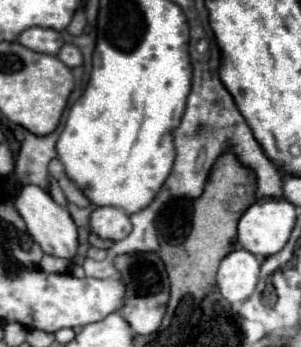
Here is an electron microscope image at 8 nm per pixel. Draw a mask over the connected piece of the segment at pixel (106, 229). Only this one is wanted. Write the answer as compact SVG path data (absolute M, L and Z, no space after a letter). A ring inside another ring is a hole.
M96 208L90 214L90 230L94 234L98 234L102 240L122 240L130 234L132 224L128 214L124 214L120 208Z

